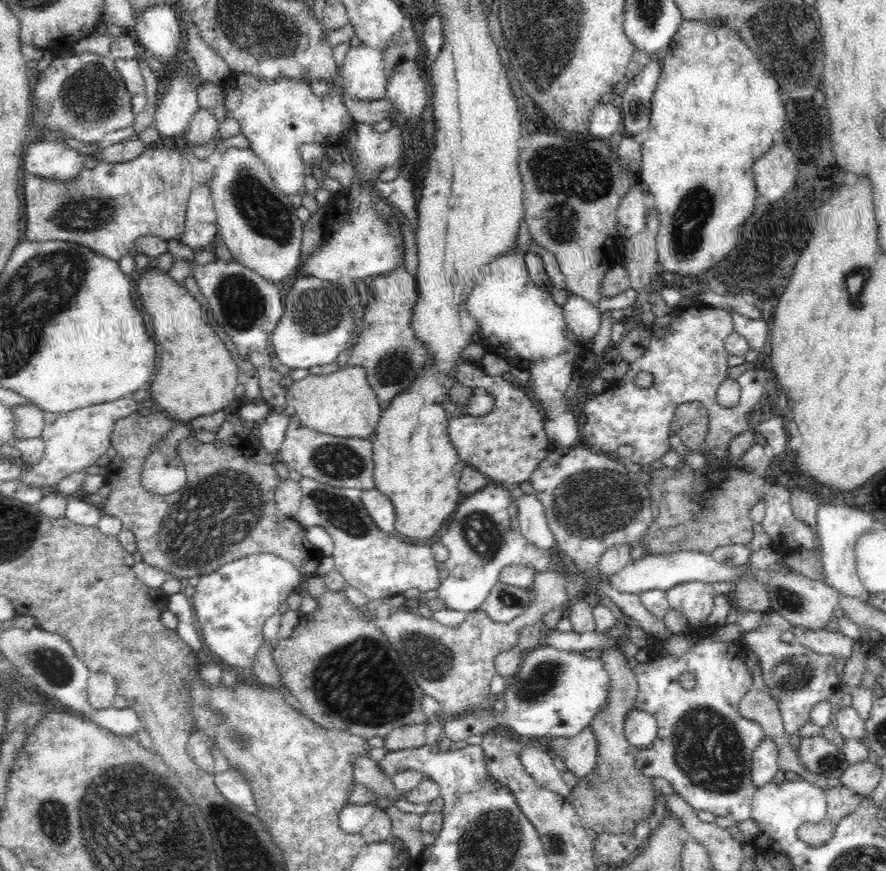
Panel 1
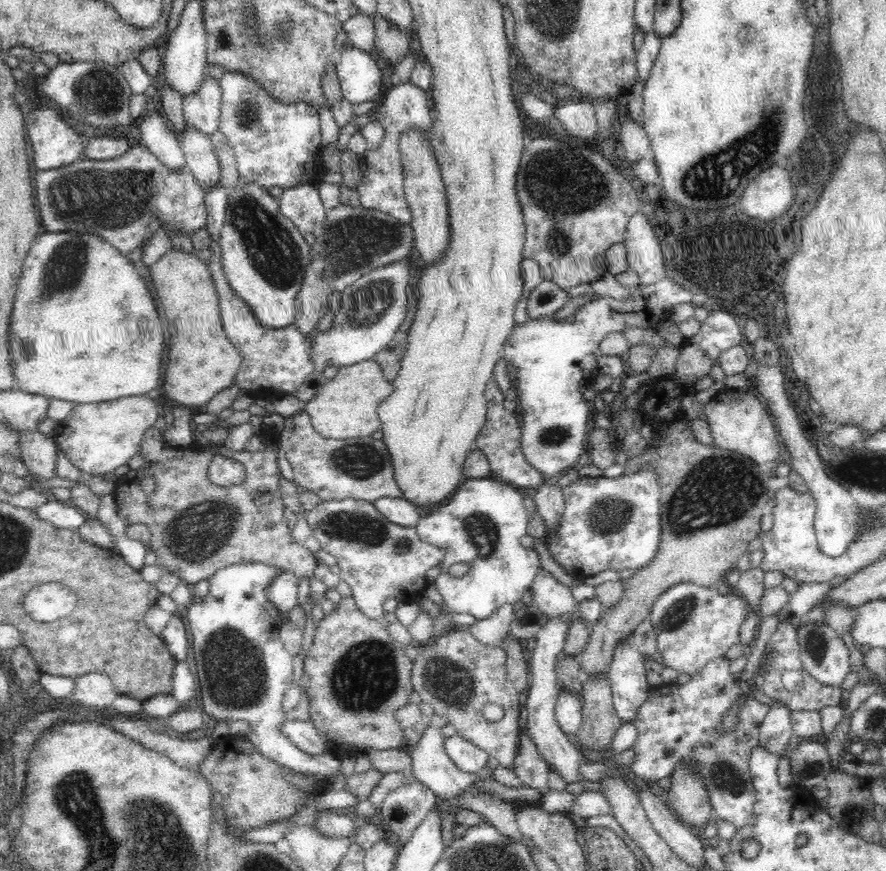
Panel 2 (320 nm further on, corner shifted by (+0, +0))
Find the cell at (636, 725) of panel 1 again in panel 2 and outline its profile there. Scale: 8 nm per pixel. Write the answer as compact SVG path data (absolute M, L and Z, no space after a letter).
M630 639L621 640L621 643L617 644L616 652L613 654L613 661L610 663L607 672L607 677L611 682L613 705L617 710L617 716L623 722L635 722L638 709L652 689L648 681L646 681L647 665L644 663L642 655L638 649L634 648Z

